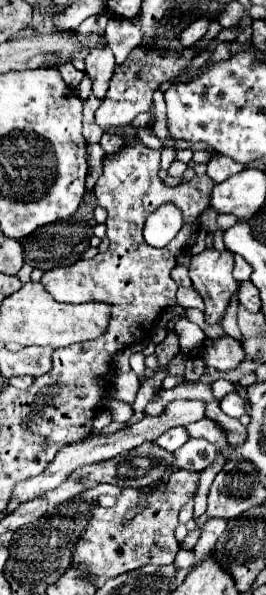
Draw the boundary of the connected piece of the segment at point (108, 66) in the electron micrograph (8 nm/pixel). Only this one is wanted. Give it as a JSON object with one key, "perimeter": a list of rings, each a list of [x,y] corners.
{"perimeter":[[[92,48],[84,58],[84,64],[86,64],[86,74],[92,78],[94,96],[104,98],[112,72],[116,68],[110,48]]]}

